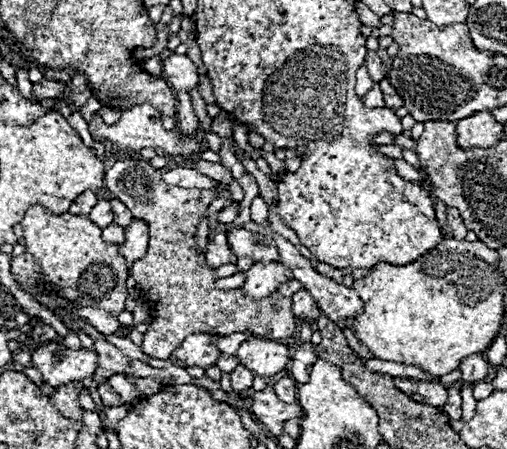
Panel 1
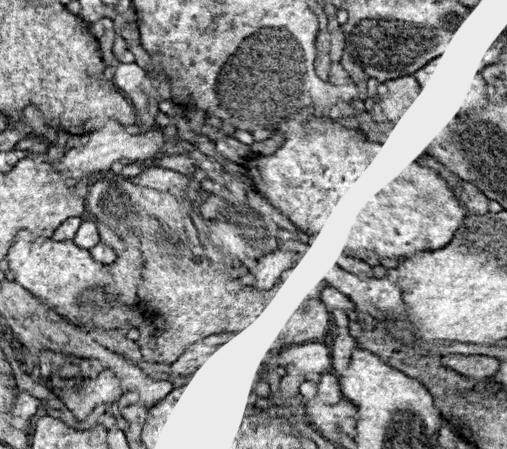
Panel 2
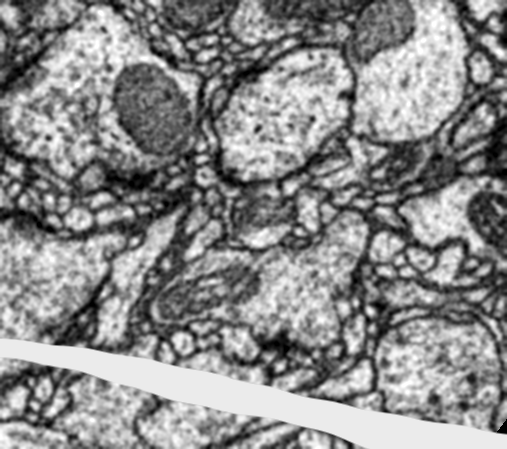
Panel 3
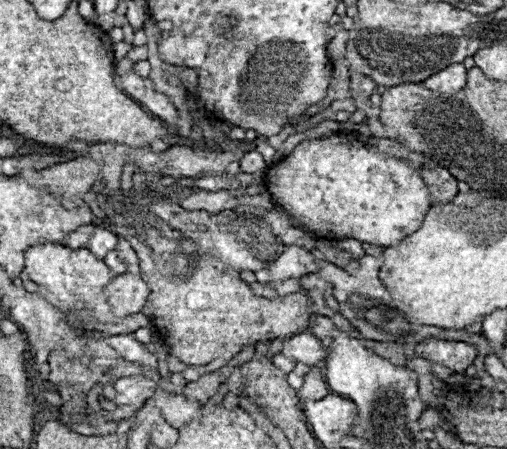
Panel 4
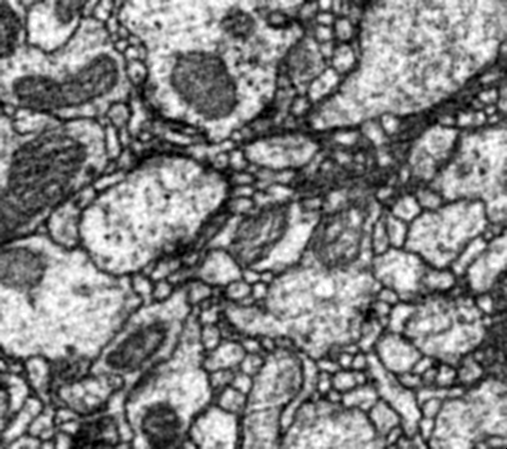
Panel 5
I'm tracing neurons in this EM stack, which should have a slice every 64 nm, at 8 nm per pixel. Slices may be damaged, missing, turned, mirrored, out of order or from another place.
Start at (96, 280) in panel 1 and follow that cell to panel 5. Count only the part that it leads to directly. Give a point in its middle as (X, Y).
(439, 237)

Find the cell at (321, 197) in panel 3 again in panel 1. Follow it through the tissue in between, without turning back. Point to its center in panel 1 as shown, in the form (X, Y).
(263, 279)

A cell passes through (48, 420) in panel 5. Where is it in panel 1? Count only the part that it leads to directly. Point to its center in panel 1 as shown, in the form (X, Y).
(453, 410)

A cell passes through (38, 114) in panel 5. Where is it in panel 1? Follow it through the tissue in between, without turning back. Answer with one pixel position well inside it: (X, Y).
(482, 131)

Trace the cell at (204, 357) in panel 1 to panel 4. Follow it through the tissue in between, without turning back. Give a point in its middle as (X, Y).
(206, 389)

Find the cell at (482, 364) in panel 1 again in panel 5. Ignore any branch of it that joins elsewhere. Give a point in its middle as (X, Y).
(36, 369)

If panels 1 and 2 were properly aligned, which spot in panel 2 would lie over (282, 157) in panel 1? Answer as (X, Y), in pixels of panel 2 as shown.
(248, 141)

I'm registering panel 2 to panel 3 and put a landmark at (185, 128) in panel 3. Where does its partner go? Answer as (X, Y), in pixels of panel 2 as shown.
(267, 110)

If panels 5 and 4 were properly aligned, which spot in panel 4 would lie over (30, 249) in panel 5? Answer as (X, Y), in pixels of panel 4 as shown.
(476, 202)

